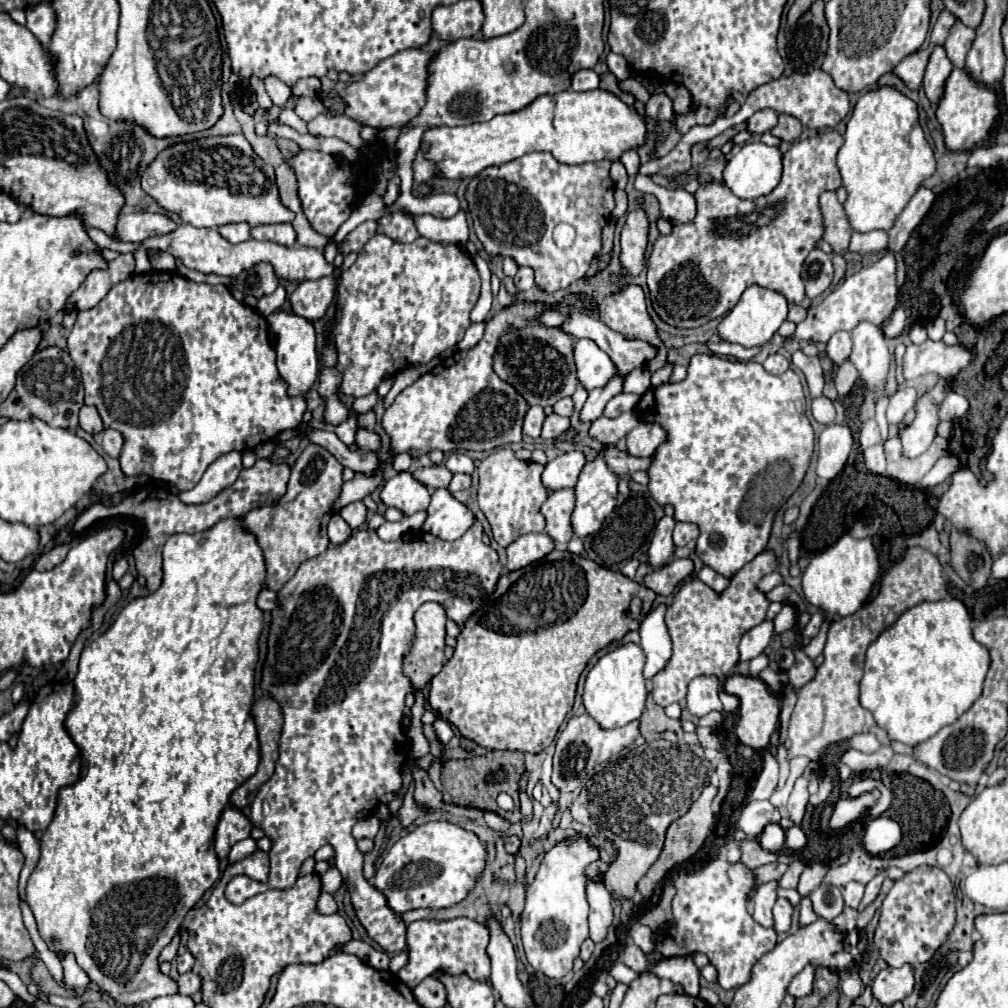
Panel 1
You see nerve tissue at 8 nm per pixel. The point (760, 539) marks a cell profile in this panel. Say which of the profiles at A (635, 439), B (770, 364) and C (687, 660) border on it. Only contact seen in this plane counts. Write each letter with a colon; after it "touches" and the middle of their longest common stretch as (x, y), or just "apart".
A: touches (660, 427)
B: touches (773, 373)
C: touches (748, 561)

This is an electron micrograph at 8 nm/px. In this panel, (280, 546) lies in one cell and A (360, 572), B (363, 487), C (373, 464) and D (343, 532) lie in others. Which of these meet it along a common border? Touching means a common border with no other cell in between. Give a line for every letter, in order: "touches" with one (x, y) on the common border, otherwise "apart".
A: touches (300, 564)
B: touches (337, 497)
C: touches (330, 453)
D: touches (327, 529)

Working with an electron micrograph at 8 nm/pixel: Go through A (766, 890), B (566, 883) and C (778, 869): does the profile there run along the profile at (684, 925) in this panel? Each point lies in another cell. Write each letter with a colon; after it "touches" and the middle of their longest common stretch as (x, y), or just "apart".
A: touches (751, 912)
B: apart
C: touches (755, 877)

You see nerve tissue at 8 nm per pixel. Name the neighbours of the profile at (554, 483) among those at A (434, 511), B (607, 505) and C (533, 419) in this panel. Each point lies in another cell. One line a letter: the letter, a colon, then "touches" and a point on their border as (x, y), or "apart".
A: apart
B: touches (578, 475)
C: apart

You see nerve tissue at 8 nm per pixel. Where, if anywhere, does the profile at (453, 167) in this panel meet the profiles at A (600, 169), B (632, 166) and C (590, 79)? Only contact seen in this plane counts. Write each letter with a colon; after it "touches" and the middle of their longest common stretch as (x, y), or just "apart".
A: touches (542, 151)
B: touches (625, 151)
C: touches (583, 91)

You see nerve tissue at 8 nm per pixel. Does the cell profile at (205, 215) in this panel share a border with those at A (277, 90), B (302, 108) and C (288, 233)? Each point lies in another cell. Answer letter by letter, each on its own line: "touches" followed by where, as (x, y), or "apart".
A: apart
B: apart
C: touches (271, 223)

